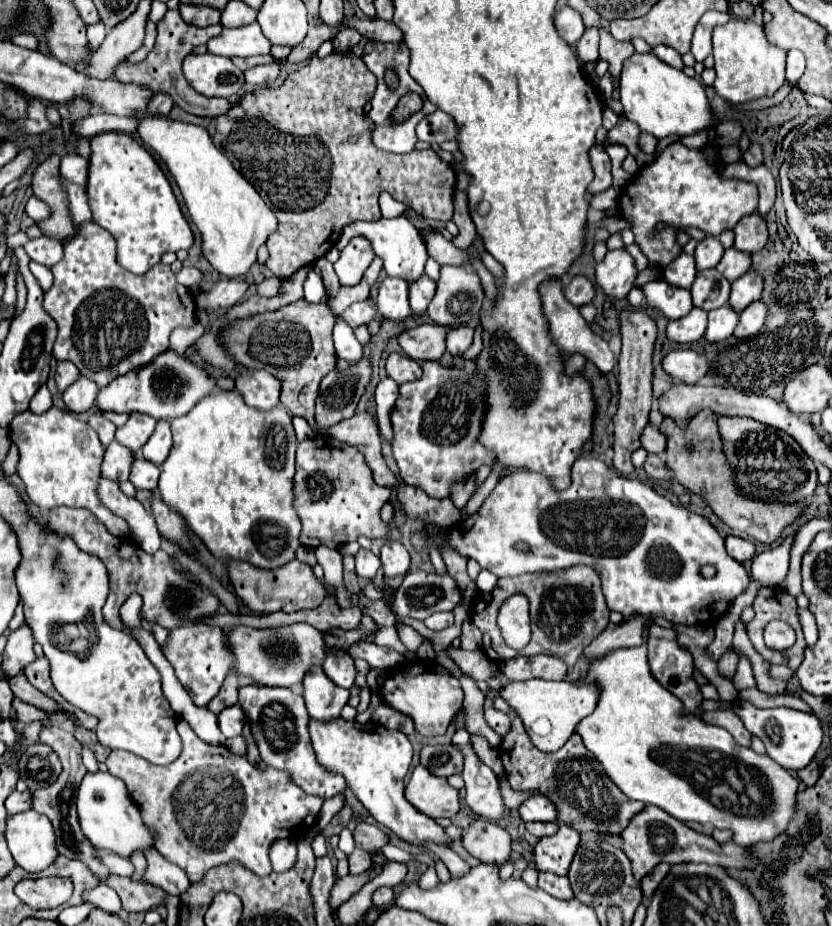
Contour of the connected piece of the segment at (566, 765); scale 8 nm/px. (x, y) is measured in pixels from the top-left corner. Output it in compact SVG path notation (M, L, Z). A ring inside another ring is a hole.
M513 718L513 726L509 734L503 738L499 746L499 754L503 760L505 776L513 790L529 792L537 790L547 796L557 810L557 824L567 824L575 828L579 834L621 834L633 816L645 810L643 802L633 802L605 778L601 764L589 754L581 742L579 734L573 734L567 744L553 754L541 754L525 734L525 728L517 718Z

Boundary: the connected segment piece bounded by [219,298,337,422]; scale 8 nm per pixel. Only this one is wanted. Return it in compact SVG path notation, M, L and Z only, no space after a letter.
M301 298L275 312L263 312L251 318L227 322L219 332L219 342L243 368L267 370L275 374L281 380L281 404L293 416L313 422L321 378L327 376L337 364L331 338L335 318L337 316L331 312L327 298L319 304Z

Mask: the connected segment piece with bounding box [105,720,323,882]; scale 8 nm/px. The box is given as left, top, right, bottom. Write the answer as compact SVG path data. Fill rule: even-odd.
M177 720L177 732L183 740L183 752L177 762L169 766L151 766L143 758L137 758L125 750L113 750L105 760L107 770L127 784L127 790L139 806L145 826L155 838L155 848L163 854L163 858L185 870L191 882L201 880L207 870L231 860L237 860L257 876L271 874L269 846L279 838L297 838L313 828L323 804L321 798L309 798L297 790L297 786L293 786L285 774L273 770L271 766L267 766L263 772L251 766L245 756L229 752L227 746L205 744L201 738L197 738L185 720ZM199 792L205 792L209 802L203 802L207 798L199 798Z

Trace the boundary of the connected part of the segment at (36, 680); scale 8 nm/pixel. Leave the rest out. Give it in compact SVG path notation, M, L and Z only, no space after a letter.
M43 656L43 658L37 658L35 662L31 662L29 666L25 666L25 678L35 686L39 688L43 694L47 694L49 698L53 698L57 704L63 702L63 698L57 694L57 690L53 690L53 684L49 682L49 660Z

